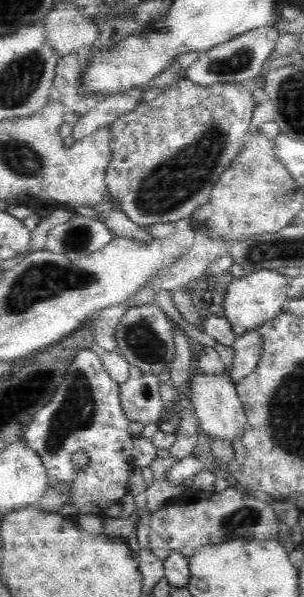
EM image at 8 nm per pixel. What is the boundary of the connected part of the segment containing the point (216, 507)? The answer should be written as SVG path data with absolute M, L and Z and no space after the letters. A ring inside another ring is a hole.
M226 488L220 492L188 489L180 492L179 497L171 498L162 509L151 515L149 546L158 559L164 562L172 549L179 551L186 559L190 559L190 557L194 557L194 553L198 553L198 549L208 545L219 545L235 540L272 540L281 536L280 522L270 504L259 500L244 488Z

